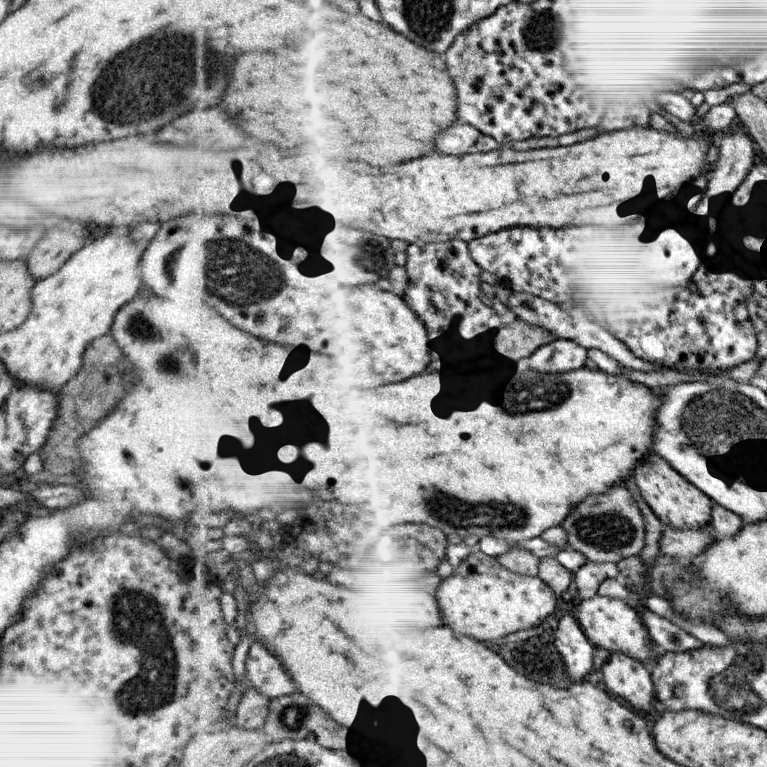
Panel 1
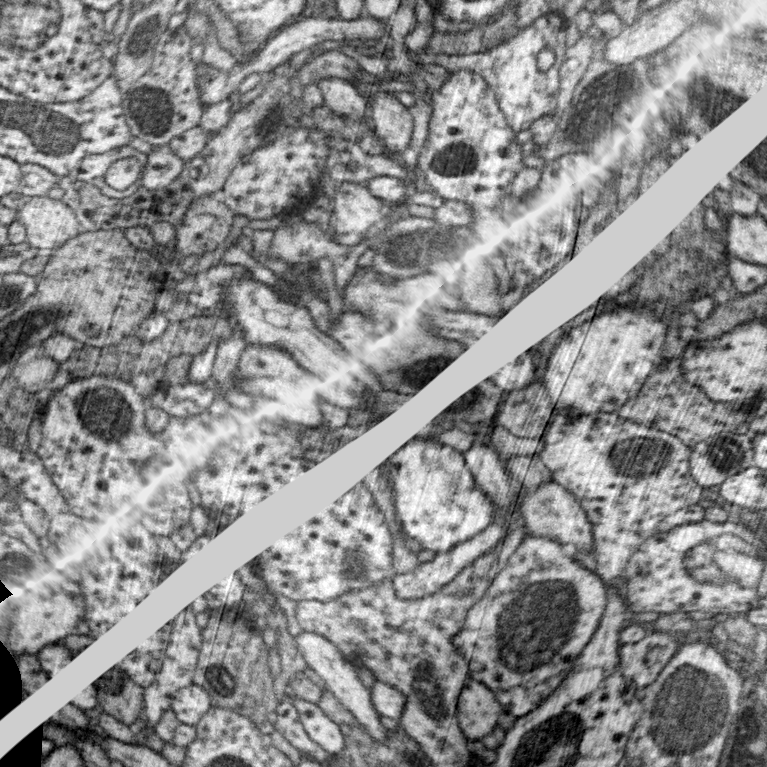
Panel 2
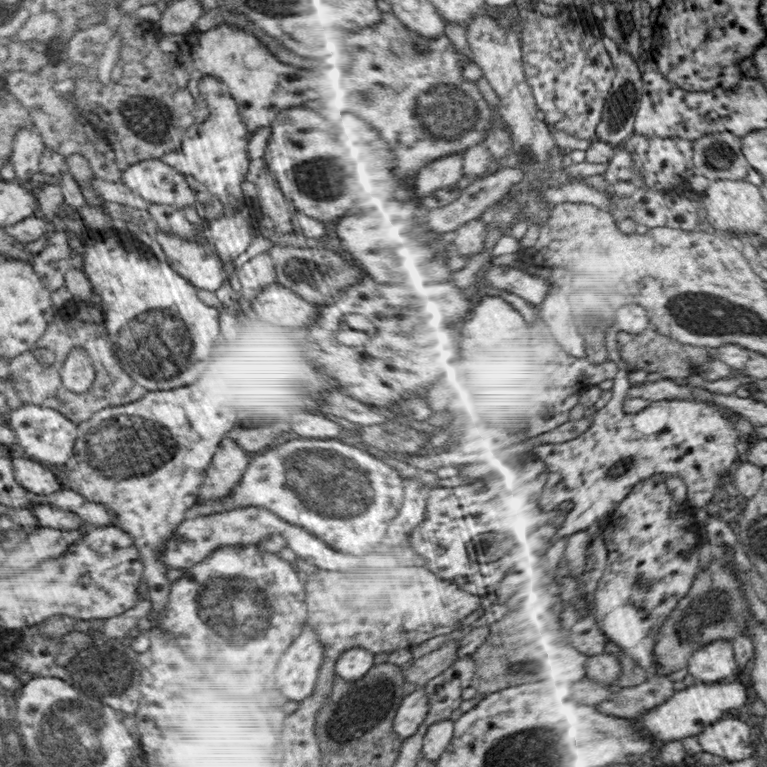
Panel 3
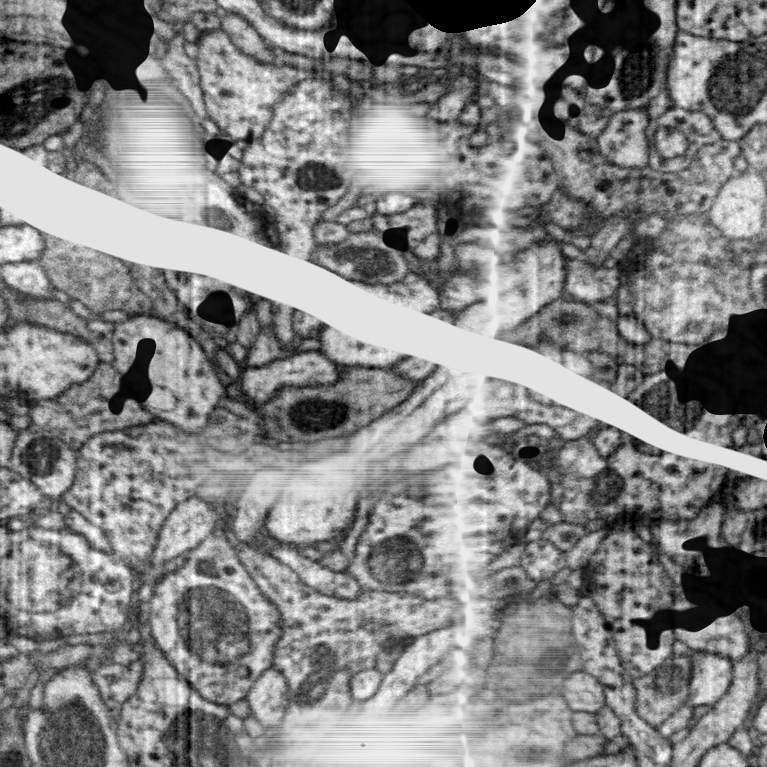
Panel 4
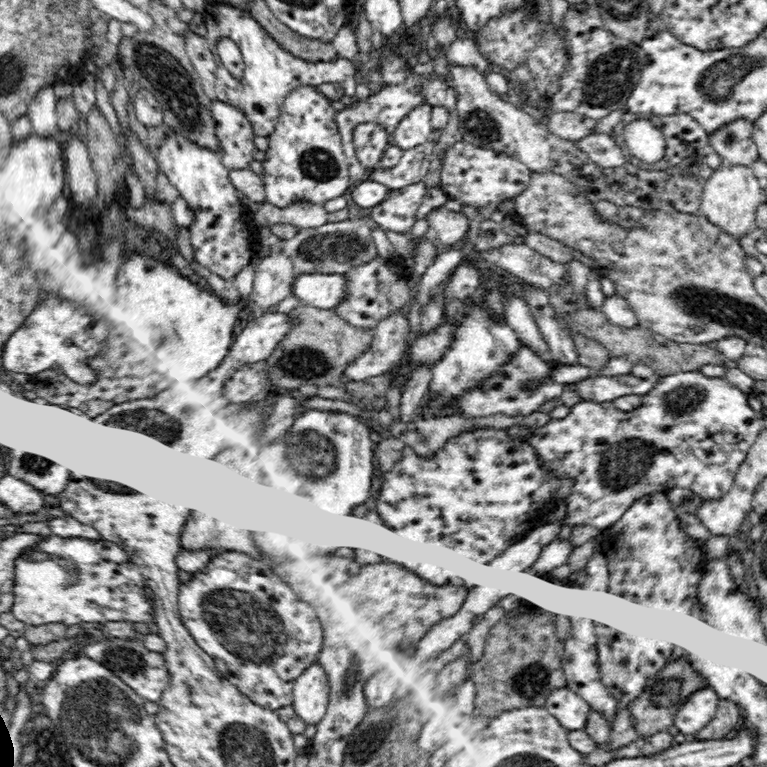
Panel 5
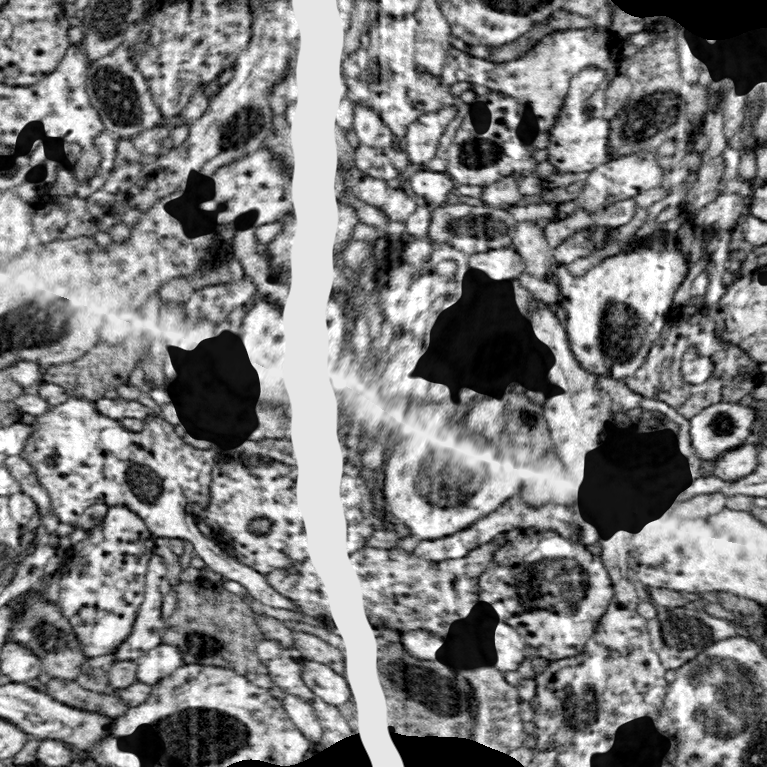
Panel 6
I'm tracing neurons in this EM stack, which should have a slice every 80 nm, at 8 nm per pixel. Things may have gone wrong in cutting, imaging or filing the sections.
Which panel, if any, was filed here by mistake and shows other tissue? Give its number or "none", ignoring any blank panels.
1

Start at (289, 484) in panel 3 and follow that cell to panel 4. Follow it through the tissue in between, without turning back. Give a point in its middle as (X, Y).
(318, 506)

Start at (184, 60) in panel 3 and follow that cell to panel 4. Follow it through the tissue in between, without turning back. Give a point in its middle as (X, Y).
(239, 91)

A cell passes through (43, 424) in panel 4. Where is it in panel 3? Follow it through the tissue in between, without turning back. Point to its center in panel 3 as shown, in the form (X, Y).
(79, 327)

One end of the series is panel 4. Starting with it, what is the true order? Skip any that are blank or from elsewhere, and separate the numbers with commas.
4, 2, 5, 6, 3

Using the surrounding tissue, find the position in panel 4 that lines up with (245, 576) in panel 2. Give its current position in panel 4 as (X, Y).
(521, 558)

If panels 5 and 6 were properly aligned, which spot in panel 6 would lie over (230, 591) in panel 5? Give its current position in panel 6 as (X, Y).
(555, 557)

